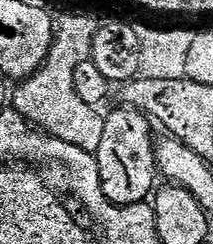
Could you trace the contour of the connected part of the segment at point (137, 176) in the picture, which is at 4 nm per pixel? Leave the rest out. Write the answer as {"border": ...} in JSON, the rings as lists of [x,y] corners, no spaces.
{"border":[[[122,110],[106,116],[105,137],[101,137],[101,145],[94,156],[99,163],[105,197],[119,207],[128,207],[144,202],[156,190],[157,143],[151,140],[152,120],[140,111]]]}

